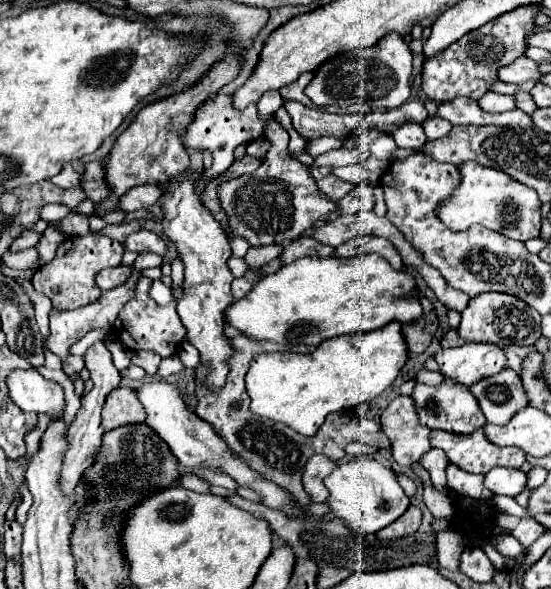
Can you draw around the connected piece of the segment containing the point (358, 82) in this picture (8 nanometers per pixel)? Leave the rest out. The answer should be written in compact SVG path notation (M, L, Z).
M395 32L383 36L371 48L355 48L339 52L327 64L315 70L311 84L305 88L309 100L317 106L351 106L369 104L373 110L391 110L405 104L411 96L411 50Z

